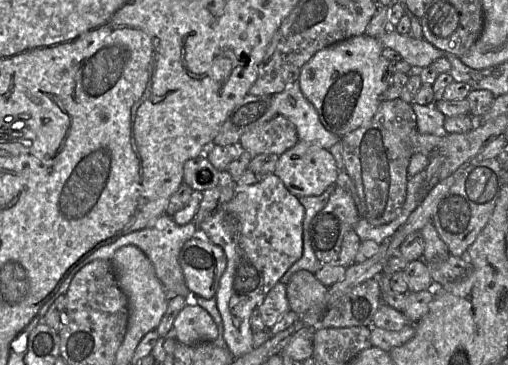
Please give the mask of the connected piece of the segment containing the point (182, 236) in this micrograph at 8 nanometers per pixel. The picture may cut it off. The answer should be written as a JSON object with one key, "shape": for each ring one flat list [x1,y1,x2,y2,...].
{"shape":[[163,214,158,217,149,227,122,235,115,241,98,248,86,258,86,262,90,263,97,259,111,260,114,253,119,248,126,245,134,245,150,259,154,266,156,276,162,283,169,297,180,295,191,299,194,295,192,295,185,284,183,271,179,263,179,254,183,245,197,234,198,225,196,222,178,225,173,220,173,217]]}

